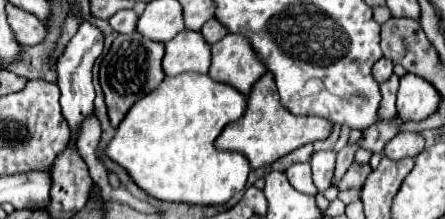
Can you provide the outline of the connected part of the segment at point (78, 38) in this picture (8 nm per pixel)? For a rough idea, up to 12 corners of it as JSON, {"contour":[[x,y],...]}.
{"contour":[[83,23],[57,61],[61,109],[71,125],[93,111],[91,69],[103,31]]}

